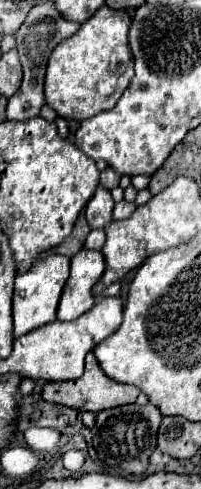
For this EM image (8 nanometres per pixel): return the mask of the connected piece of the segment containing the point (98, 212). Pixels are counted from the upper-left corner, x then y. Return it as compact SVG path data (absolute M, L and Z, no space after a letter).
M99 187L89 201L85 209L85 217L91 229L103 229L111 221L111 211L113 211L113 199L111 193L103 187Z

